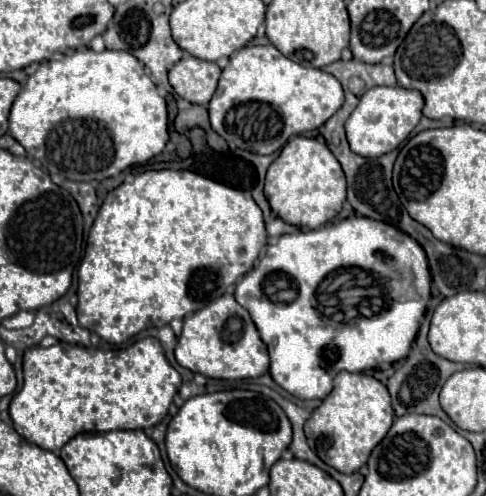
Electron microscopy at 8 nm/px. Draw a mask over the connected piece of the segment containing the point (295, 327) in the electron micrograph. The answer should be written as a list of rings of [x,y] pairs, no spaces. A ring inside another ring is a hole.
[[[352,216],[352,218],[340,220],[340,222],[336,222],[336,224],[328,224],[328,226],[324,226],[324,228],[316,228],[316,230],[303,230],[299,228],[299,230],[295,232],[295,226],[293,231],[293,226],[289,225],[289,231],[287,233],[278,237],[268,236],[266,246],[261,250],[260,256],[258,256],[258,259],[254,263],[254,270],[252,270],[250,274],[246,274],[246,276],[236,284],[236,294],[234,294],[234,296],[236,296],[236,302],[250,312],[250,316],[252,316],[252,320],[254,320],[258,332],[260,332],[260,338],[262,338],[262,340],[266,342],[266,346],[268,346],[268,352],[270,352],[270,374],[272,374],[274,382],[276,382],[280,388],[284,388],[286,392],[290,392],[292,396],[300,398],[300,400],[312,400],[312,398],[320,398],[320,400],[322,400],[322,398],[326,398],[326,396],[332,392],[332,388],[334,388],[334,376],[336,376],[338,372],[342,372],[342,370],[346,370],[346,372],[362,372],[362,370],[376,368],[376,366],[380,366],[382,362],[398,362],[398,360],[402,360],[402,358],[408,356],[410,346],[412,346],[412,342],[414,342],[414,338],[416,338],[416,334],[418,334],[420,320],[424,318],[426,304],[428,304],[428,300],[431,298],[431,275],[430,270],[428,270],[426,254],[424,254],[422,246],[420,246],[414,238],[406,236],[402,230],[398,230],[398,228],[386,224],[386,222],[372,220],[372,218],[362,218],[362,216]],[[348,266],[358,266],[358,268],[362,268],[362,270],[366,270],[366,272],[378,274],[378,276],[388,284],[388,300],[348,302],[348,300],[340,300],[340,298],[338,298],[338,292],[330,292],[330,290],[332,290],[332,288],[330,288],[330,278],[332,278],[332,274],[338,274],[340,268],[348,268]]]

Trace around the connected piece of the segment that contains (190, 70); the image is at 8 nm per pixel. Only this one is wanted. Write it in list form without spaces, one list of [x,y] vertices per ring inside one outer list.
[[[186,56],[178,64],[174,64],[174,68],[168,72],[168,78],[178,96],[186,98],[192,104],[208,106],[216,90],[220,72],[220,66],[214,62]]]

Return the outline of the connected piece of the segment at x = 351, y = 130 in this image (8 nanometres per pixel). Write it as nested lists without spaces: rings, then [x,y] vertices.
[[[376,86],[370,88],[362,98],[356,110],[346,120],[346,136],[350,148],[366,158],[378,158],[392,152],[398,144],[402,144],[416,124],[422,118],[424,96],[418,90],[408,90],[402,86]]]

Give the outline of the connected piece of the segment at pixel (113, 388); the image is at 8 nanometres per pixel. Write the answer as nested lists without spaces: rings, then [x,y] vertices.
[[[142,338],[120,350],[94,350],[78,344],[58,342],[50,348],[32,346],[24,352],[24,386],[10,402],[14,430],[36,446],[60,452],[60,448],[82,432],[104,434],[110,430],[148,430],[156,426],[180,388],[180,374],[168,364],[156,338]]]

